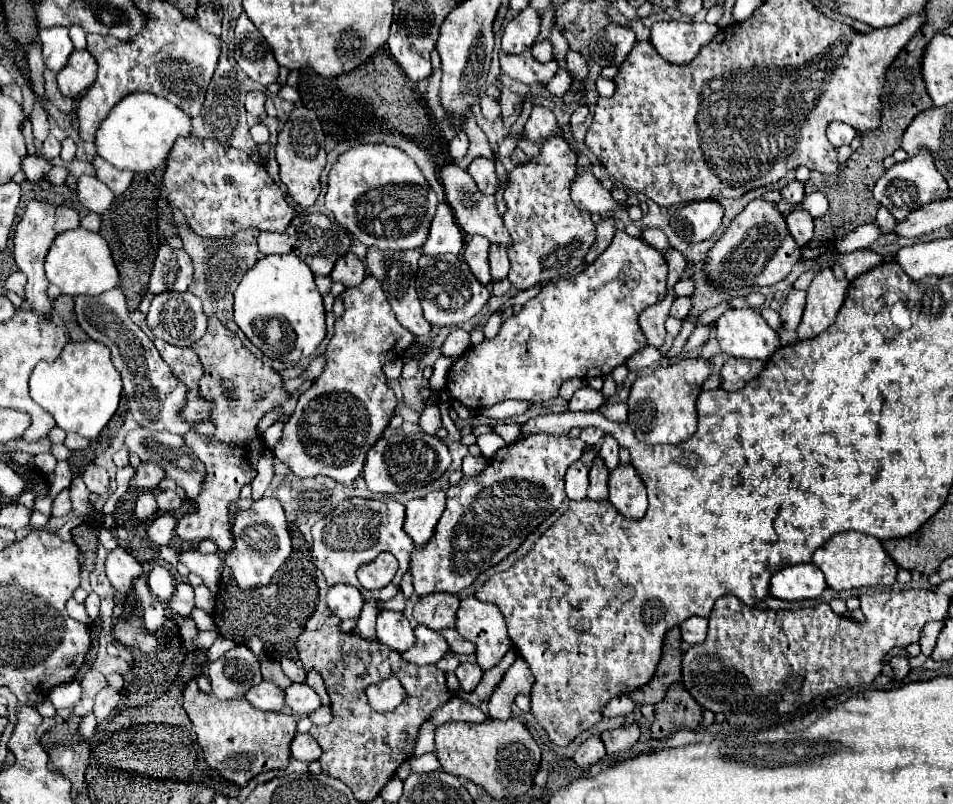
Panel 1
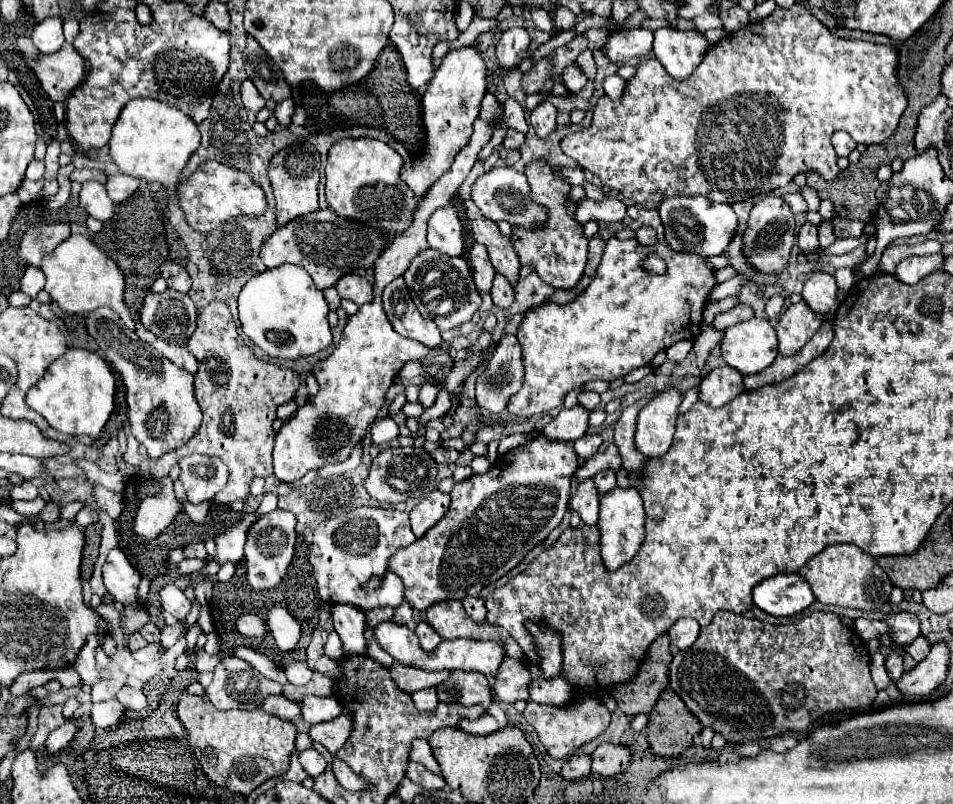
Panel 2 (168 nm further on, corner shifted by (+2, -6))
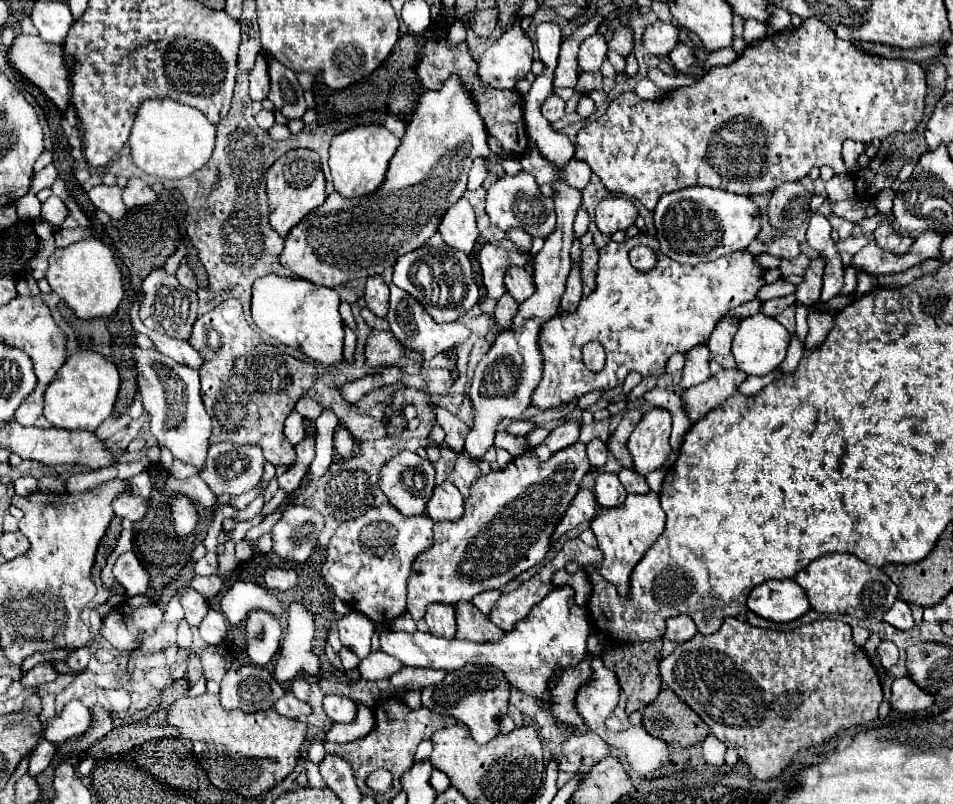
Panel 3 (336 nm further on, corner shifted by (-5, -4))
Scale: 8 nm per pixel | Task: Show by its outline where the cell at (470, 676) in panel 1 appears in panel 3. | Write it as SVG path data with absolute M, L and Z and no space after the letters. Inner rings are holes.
M465 665L457 671L447 673L447 677L431 687L421 691L421 703L439 715L453 717L469 727L471 737L477 743L489 743L499 735L499 721L507 715L511 683L503 675L501 669L491 665Z

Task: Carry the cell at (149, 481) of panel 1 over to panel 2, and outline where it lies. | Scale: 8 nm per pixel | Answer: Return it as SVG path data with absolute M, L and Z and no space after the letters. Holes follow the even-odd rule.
M214 301L198 315L198 327L192 333L186 349L198 359L198 373L194 375L196 399L202 407L204 419L194 437L184 445L168 451L158 459L146 457L140 463L140 475L160 481L174 463L186 455L208 455L220 459L228 467L226 487L214 495L214 503L228 505L236 499L248 497L248 485L254 477L272 475L272 447L276 409L294 399L298 389L298 375L292 369L266 363L256 357L252 347L240 337L228 305Z

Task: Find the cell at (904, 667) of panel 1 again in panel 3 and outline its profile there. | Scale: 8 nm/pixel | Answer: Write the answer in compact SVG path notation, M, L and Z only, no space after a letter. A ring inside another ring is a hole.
M881 641L881 643L877 645L877 655L879 655L879 661L881 661L881 665L883 665L885 669L893 667L893 665L897 663L897 657L899 657L897 647L895 647L891 641Z

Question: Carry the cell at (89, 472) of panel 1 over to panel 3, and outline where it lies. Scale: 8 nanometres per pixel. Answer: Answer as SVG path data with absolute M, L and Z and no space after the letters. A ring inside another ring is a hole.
M125 493L119 499L113 501L113 511L115 515L129 519L129 521L139 521L145 517L147 513L147 499L141 495L133 495L133 493Z

